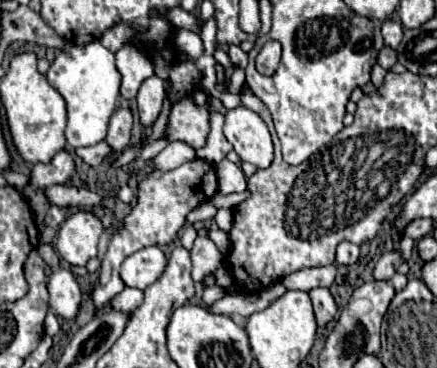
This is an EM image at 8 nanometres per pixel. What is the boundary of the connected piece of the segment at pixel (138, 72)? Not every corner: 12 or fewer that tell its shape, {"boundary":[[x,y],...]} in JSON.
{"boundary":[[125,44],[117,56],[123,76],[121,96],[133,100],[155,74],[137,48]]}

